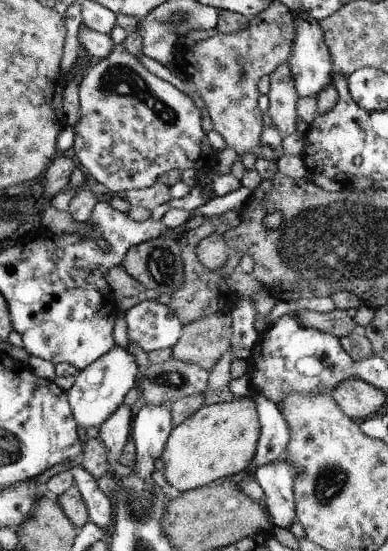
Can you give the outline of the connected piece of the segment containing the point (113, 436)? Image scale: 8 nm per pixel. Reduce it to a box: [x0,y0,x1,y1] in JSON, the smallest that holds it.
[99,402,133,472]

